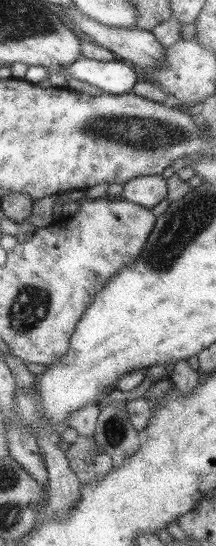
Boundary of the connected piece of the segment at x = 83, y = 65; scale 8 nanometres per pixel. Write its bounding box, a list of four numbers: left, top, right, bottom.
[59,59,140,94]

